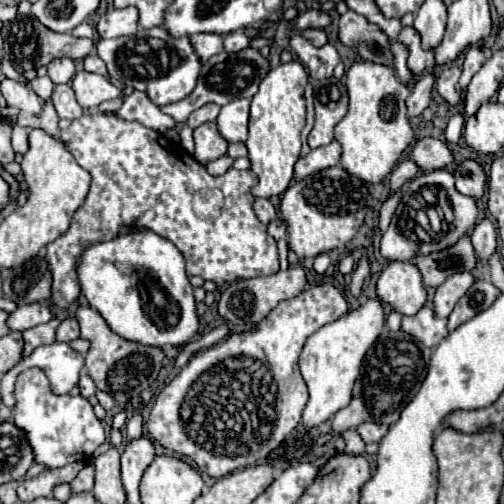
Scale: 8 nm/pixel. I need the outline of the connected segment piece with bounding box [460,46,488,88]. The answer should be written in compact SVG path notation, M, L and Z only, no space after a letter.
M470 46L464 54L464 62L462 62L462 76L460 76L460 86L466 88L470 78L482 68L482 64L486 62L486 54L482 52L480 46Z

